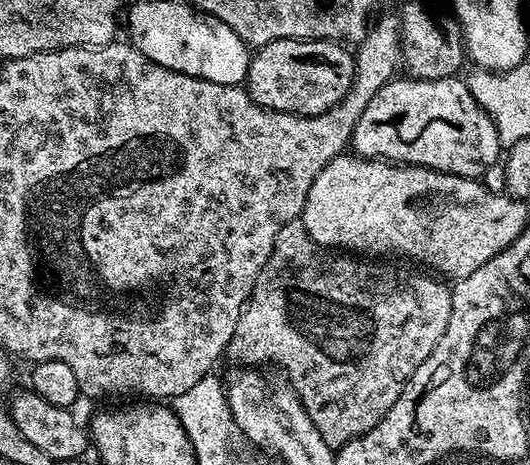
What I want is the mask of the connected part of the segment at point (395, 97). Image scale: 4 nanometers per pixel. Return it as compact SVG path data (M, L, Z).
M443 77L437 81L400 80L393 79L381 87L378 95L370 99L366 111L362 111L350 142L351 148L359 156L405 165L422 165L425 169L473 179L483 178L483 173L496 160L501 160L502 144L497 124L491 114L479 105L463 80L456 77Z

